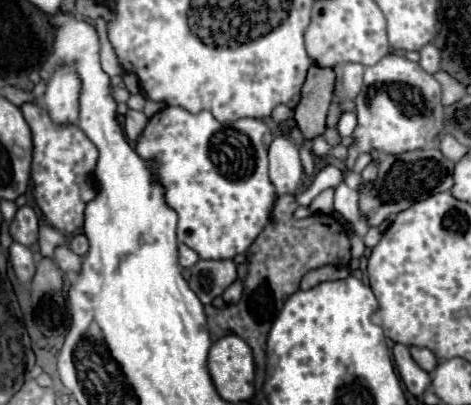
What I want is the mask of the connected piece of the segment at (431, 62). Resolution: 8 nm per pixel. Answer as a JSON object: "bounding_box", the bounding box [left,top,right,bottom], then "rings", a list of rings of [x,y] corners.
{"bounding_box":[419,44,441,74],"rings":[[[427,44],[425,48],[419,50],[419,64],[421,68],[425,68],[425,72],[429,74],[435,74],[439,70],[439,62],[441,62],[441,56],[439,56],[439,50],[433,46],[433,44]]]}

